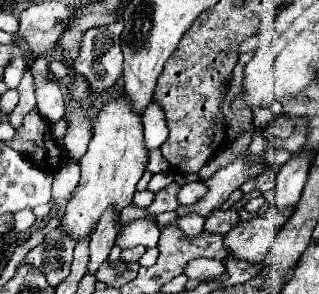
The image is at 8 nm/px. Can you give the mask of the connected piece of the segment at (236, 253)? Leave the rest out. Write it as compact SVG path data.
M271 205L263 218L251 218L247 222L239 222L227 236L223 238L223 246L227 246L227 258L245 260L249 264L263 262L269 244L275 242L277 232L283 228L293 210L281 212Z

